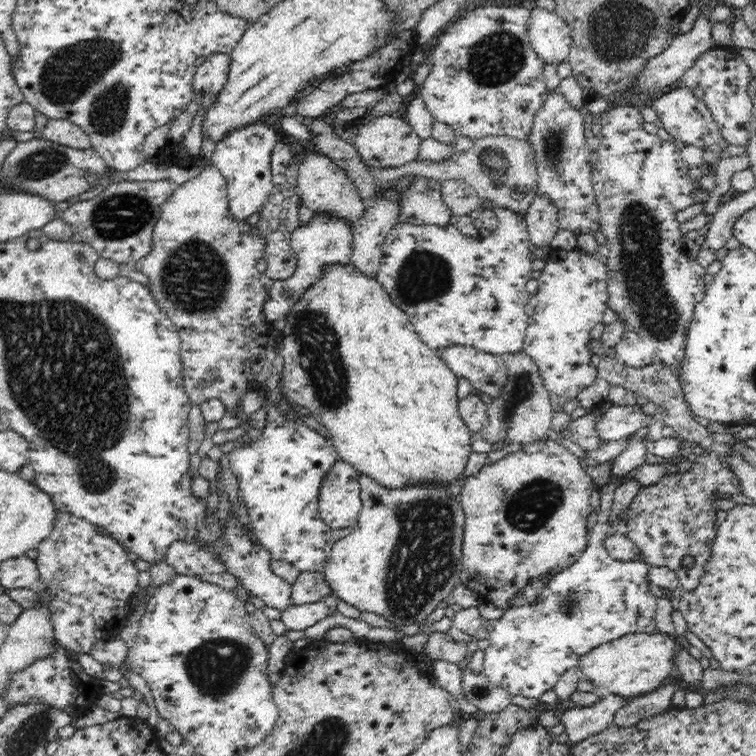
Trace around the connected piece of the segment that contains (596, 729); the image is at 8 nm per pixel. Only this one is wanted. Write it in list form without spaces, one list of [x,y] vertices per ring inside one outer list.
[[[608,695],[592,706],[567,709],[560,720],[565,726],[568,748],[572,749],[589,736],[606,730],[613,724],[615,712],[625,704],[626,697]]]

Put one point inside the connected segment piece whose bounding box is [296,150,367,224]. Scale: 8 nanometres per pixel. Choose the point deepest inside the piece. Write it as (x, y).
(324, 186)

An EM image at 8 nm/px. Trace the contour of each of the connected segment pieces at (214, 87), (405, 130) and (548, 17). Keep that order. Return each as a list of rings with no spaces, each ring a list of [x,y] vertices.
[[[222,52],[209,55],[194,75],[194,89],[218,95],[224,89],[230,68],[231,55]]]
[[[392,115],[374,117],[367,124],[362,125],[358,135],[353,138],[352,146],[358,151],[360,158],[370,170],[386,170],[398,168],[418,159],[421,138],[412,127],[402,118]]]
[[[532,8],[528,37],[530,45],[545,63],[557,66],[568,59],[571,50],[570,28],[556,11]]]

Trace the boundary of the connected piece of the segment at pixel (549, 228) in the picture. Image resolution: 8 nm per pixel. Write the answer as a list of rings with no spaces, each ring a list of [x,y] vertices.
[[[536,193],[523,218],[529,232],[529,244],[534,244],[538,248],[550,246],[551,240],[559,231],[556,205]]]

